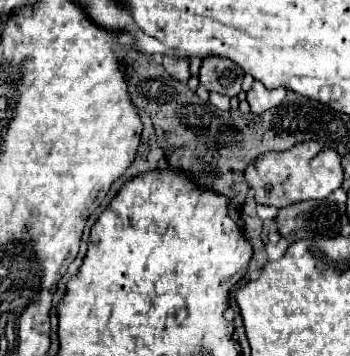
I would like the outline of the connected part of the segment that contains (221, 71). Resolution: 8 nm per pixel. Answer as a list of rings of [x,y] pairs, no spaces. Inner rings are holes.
[[[209,55],[203,59],[199,81],[209,91],[217,91],[217,93],[233,97],[241,91],[243,75],[245,75],[243,69],[235,61],[219,57],[219,55]]]

